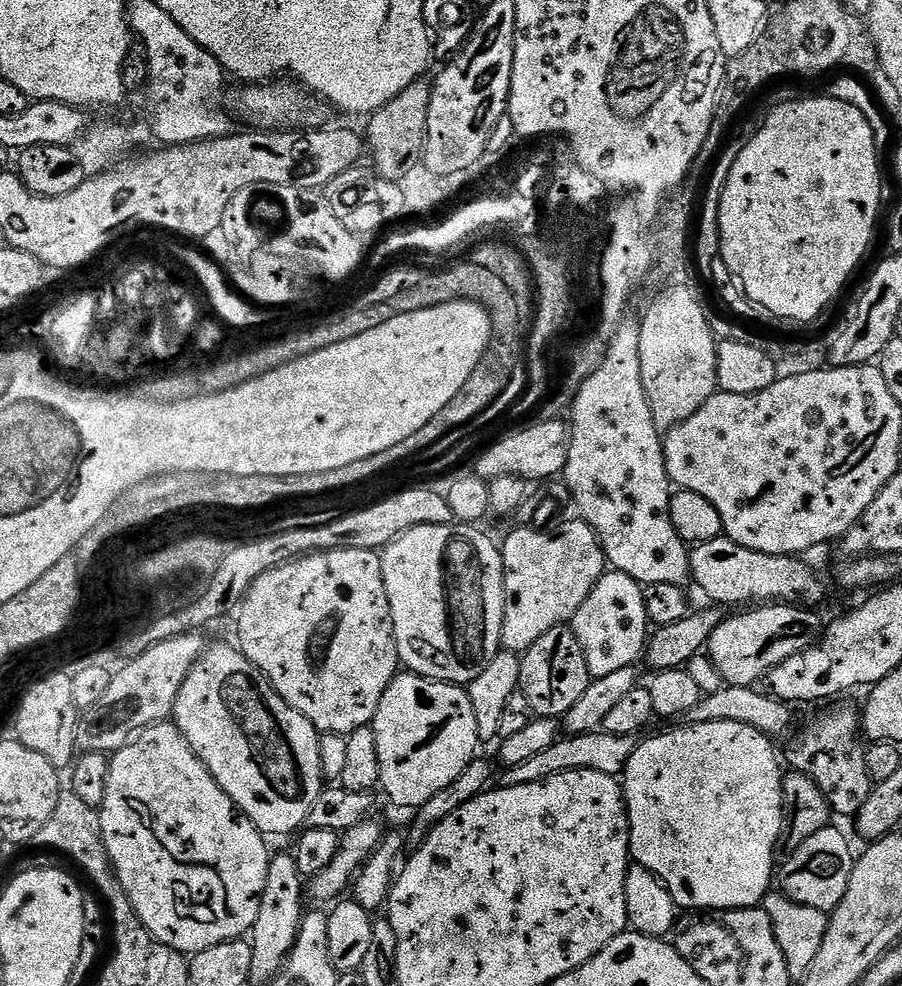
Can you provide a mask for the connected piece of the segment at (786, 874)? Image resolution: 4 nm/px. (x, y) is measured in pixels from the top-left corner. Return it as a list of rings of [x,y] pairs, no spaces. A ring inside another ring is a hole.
[[[835,826],[818,830],[818,834],[810,834],[792,856],[783,861],[784,869],[779,869],[778,884],[784,895],[802,906],[814,906],[814,910],[832,913],[842,902],[842,894],[846,894],[846,886],[850,886],[850,874],[854,863],[854,851],[848,840]]]

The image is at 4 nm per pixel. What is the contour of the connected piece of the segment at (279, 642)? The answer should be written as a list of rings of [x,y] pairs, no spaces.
[[[333,548],[330,552],[314,552],[301,556],[299,560],[291,560],[289,564],[283,564],[262,574],[262,578],[252,583],[250,590],[238,605],[240,617],[236,620],[236,636],[240,639],[238,641],[240,651],[272,683],[273,690],[287,704],[294,706],[294,710],[302,713],[321,734],[333,732],[348,737],[354,730],[369,727],[372,719],[376,717],[378,702],[382,702],[382,694],[386,694],[388,684],[398,675],[400,655],[396,653],[390,598],[386,594],[380,557],[381,553],[371,548]]]

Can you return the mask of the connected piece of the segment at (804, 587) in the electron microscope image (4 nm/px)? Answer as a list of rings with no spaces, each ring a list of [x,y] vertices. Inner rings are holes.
[[[723,534],[710,542],[695,545],[690,555],[691,579],[694,584],[696,580],[697,586],[716,606],[748,606],[753,602],[803,602],[808,606],[816,606],[812,604],[820,604],[828,596],[828,588],[820,581],[819,574],[804,561],[807,559],[800,556],[779,556],[746,550],[746,546],[738,546],[738,542]]]

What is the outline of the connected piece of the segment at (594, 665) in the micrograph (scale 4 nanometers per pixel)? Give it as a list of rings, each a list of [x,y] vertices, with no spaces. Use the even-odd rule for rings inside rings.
[[[615,570],[605,571],[594,590],[590,590],[586,602],[582,602],[570,626],[576,631],[578,642],[586,654],[586,666],[594,678],[609,676],[614,674],[614,670],[633,667],[637,663],[635,660],[645,655],[650,637],[644,588],[626,574]]]

